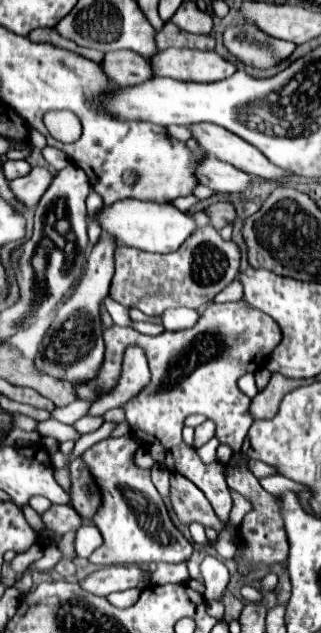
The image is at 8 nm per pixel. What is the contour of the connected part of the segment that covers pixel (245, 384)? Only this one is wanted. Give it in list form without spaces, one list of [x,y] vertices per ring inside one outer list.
[[[248,373],[248,375],[244,375],[240,381],[238,381],[238,387],[240,387],[240,391],[244,391],[250,399],[258,393],[258,389],[256,389],[256,383],[254,383],[254,375],[252,373]]]

